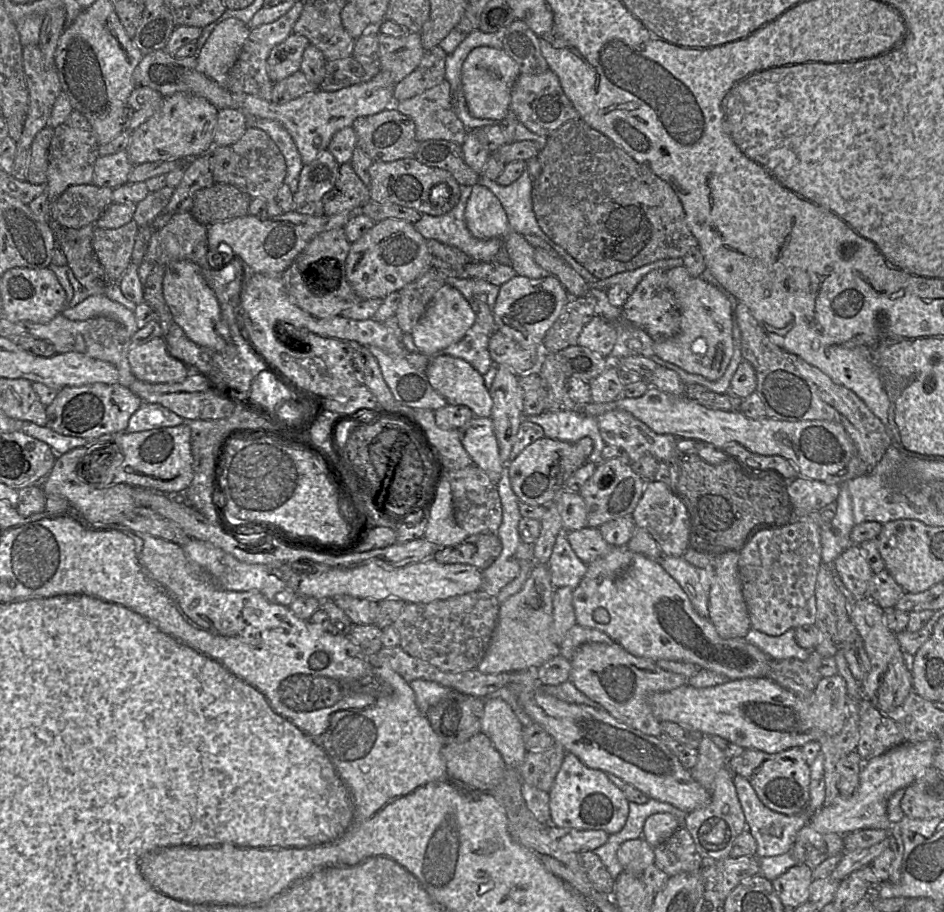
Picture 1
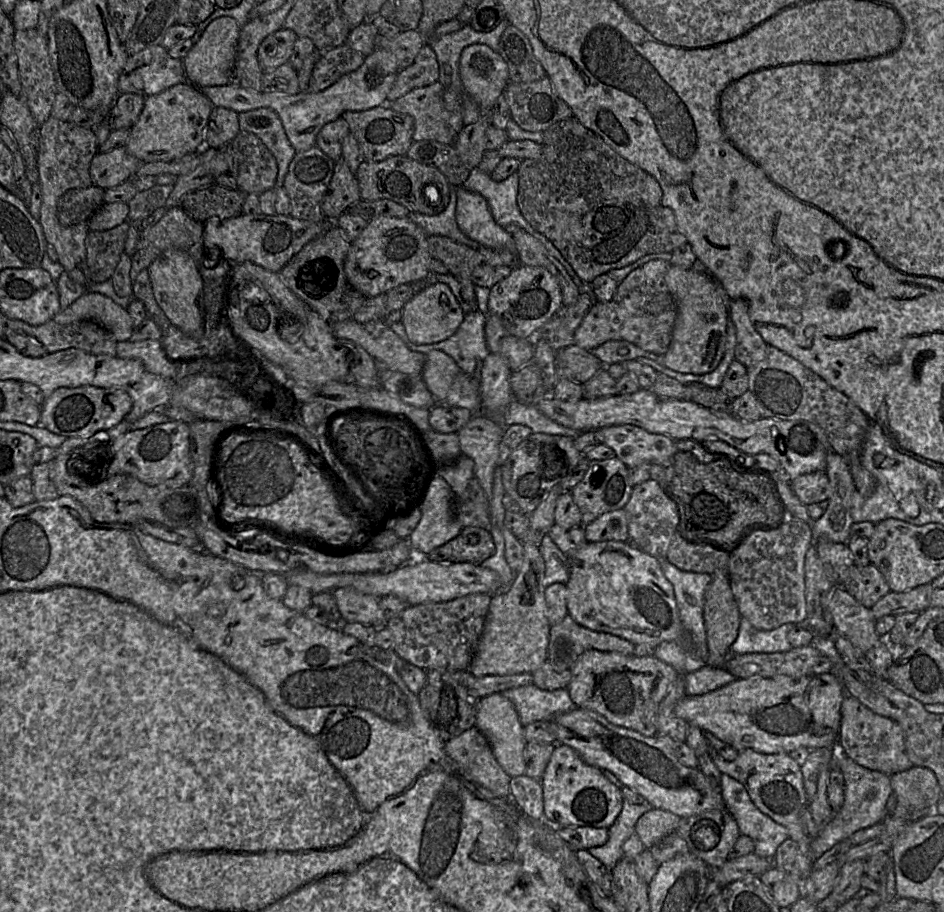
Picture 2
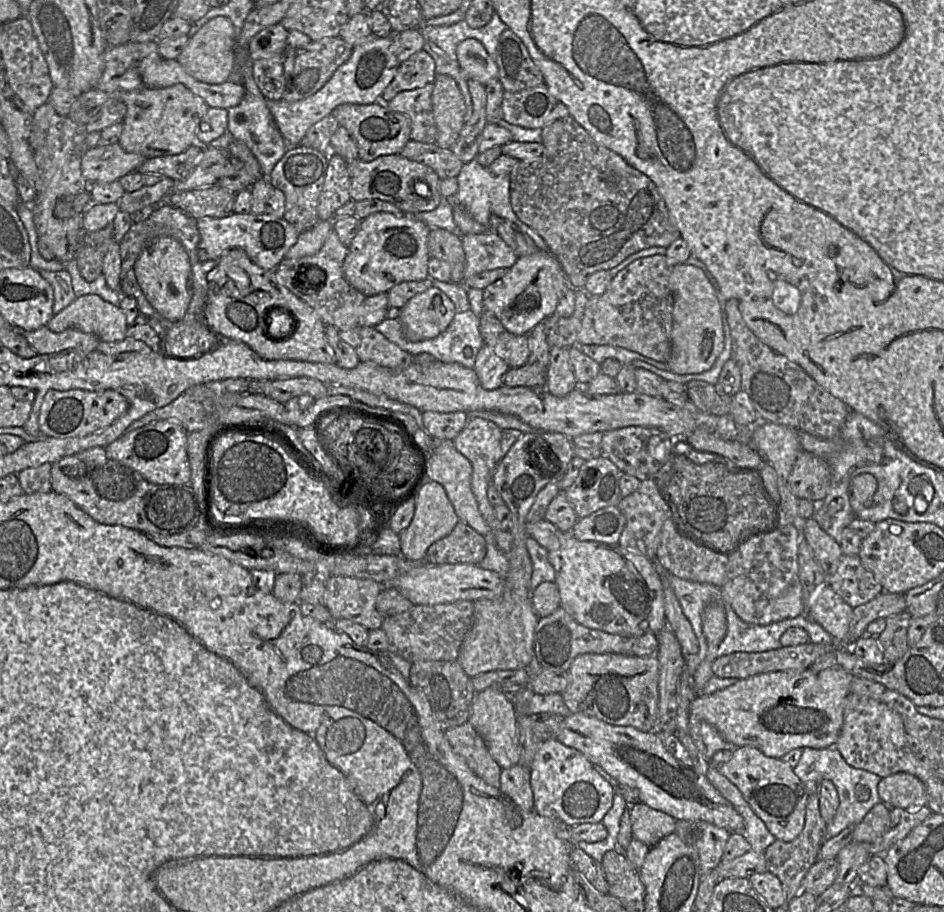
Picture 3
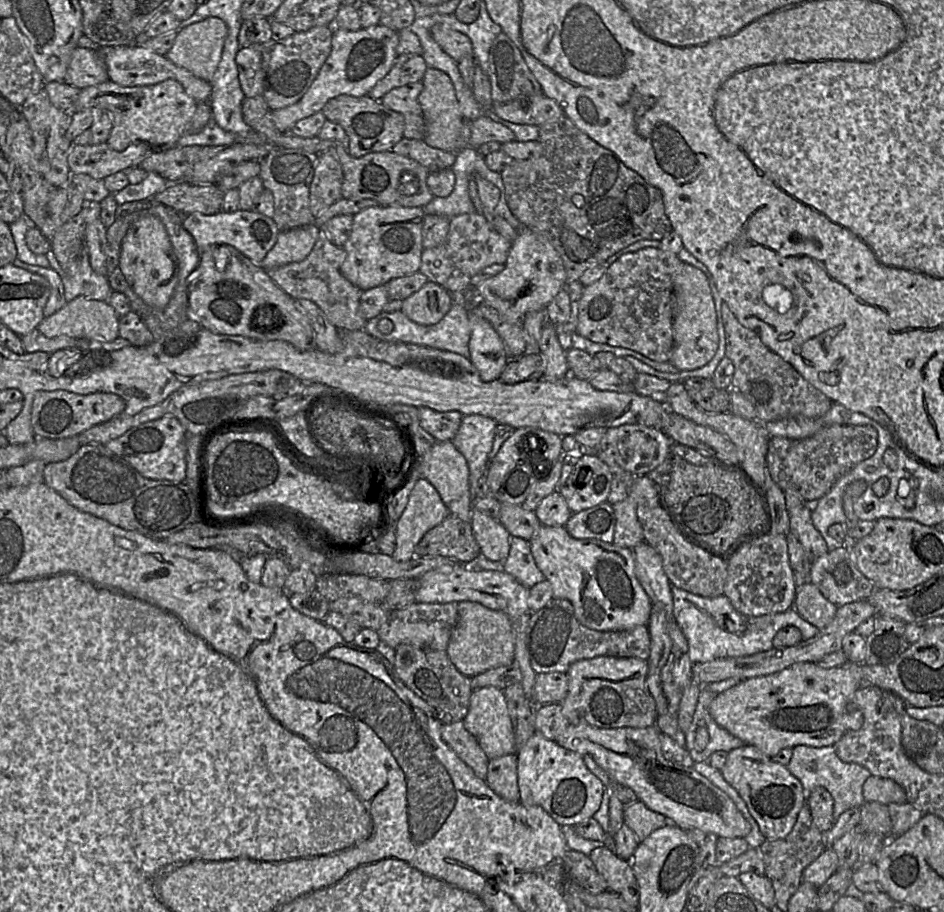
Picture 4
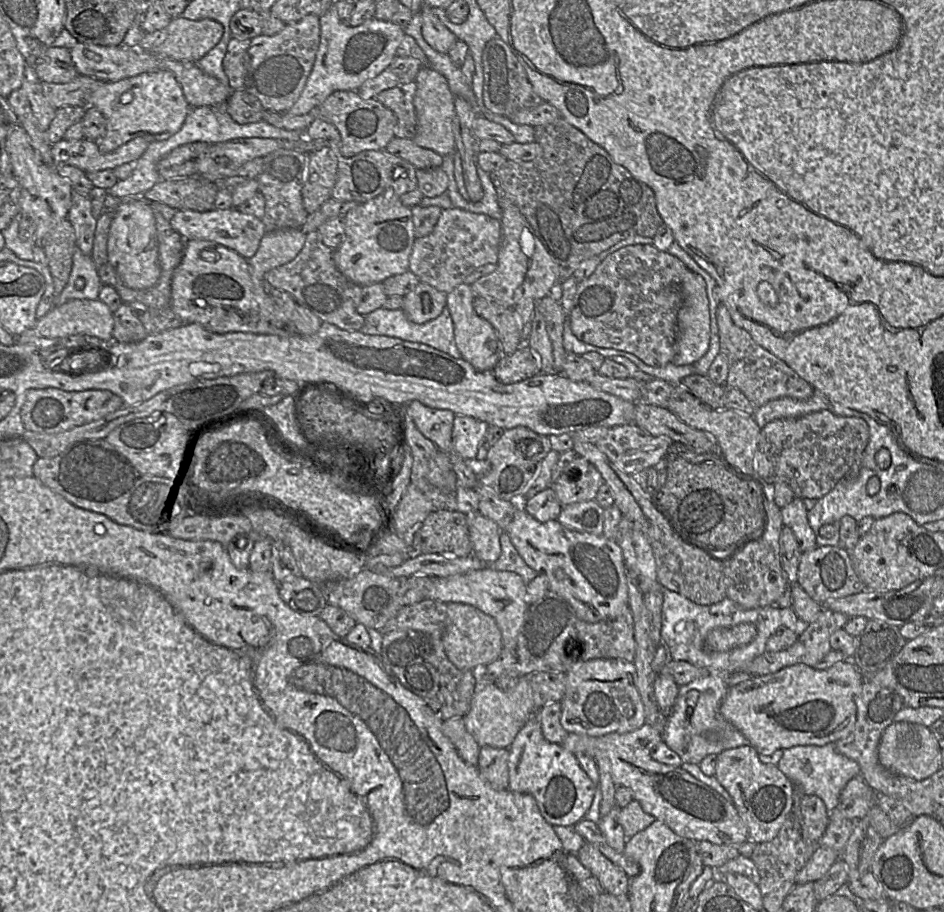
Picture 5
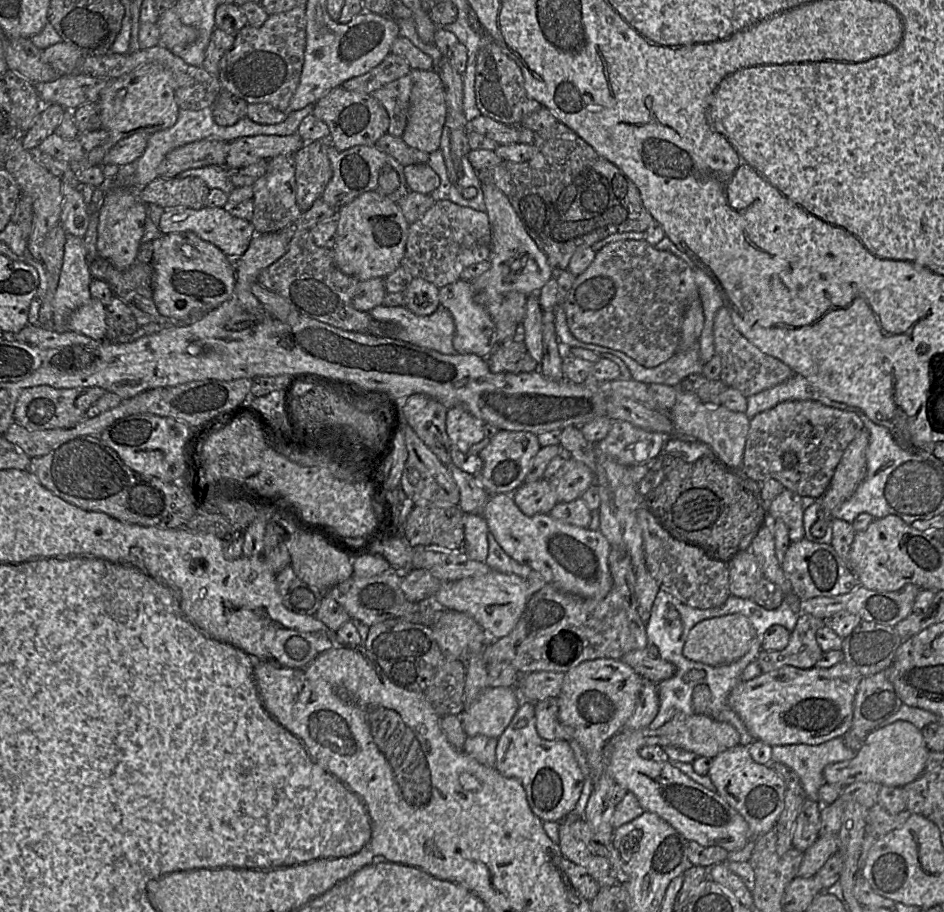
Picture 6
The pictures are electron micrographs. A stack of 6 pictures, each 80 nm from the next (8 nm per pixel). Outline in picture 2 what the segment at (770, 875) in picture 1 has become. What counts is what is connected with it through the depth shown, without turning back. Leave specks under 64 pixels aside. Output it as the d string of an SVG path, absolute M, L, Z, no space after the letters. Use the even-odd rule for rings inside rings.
M838 745L830 748L814 748L801 765L805 792L810 802L816 794L819 776L819 766L829 763L831 768L838 768L844 777L844 803L831 820L821 828L818 835L811 841L811 852L827 851L835 843L849 838L856 831L873 826L886 820L893 812L896 798L890 785L890 776L882 772L870 770L858 765L842 751ZM722 773L718 790L725 802L726 809L737 821L740 833L753 840L754 853L771 861L778 846L789 838L787 828L762 813L751 800L744 785L731 776Z

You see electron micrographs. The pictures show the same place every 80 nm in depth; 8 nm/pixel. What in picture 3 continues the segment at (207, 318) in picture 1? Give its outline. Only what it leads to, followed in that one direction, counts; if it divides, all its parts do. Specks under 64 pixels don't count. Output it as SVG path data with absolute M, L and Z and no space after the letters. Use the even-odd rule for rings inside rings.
M160 236L149 243L137 258L132 271L148 302L170 322L182 321L190 301L192 264L182 244L170 237Z

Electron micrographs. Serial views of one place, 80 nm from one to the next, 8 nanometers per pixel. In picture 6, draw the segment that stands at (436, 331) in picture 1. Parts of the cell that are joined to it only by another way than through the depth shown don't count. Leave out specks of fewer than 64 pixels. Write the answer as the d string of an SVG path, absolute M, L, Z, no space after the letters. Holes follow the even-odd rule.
M413 278L403 295L403 306L418 316L431 315L440 306L439 288L421 278Z

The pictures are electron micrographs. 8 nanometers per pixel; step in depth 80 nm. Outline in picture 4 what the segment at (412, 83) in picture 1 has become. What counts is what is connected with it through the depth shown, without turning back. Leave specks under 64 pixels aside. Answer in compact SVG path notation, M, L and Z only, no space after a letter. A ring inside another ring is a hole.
M398 55L391 70L375 84L368 96L381 100L386 93L394 88L421 82L427 68L427 63L422 55Z

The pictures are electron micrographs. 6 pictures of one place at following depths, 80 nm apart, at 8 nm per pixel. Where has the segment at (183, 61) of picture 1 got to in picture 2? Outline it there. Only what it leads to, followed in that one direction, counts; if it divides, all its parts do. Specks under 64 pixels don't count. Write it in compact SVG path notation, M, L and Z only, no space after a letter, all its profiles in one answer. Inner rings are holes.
M162 45L129 53L119 77L121 93L144 96L158 94L176 84L188 82L182 59L171 57Z

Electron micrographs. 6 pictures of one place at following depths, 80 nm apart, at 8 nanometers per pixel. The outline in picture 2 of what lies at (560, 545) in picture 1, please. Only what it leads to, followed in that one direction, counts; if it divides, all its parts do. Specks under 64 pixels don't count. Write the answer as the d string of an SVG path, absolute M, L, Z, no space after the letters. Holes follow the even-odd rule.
M548 535L543 538L538 548L545 564L544 587L546 588L553 583L566 584L569 580L567 554L555 545Z

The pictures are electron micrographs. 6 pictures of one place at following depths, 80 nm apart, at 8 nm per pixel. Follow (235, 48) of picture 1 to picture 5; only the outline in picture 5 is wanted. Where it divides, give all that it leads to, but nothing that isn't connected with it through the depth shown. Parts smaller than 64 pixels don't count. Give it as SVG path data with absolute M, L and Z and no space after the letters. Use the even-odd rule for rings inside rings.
M184 17L172 18L165 29L167 37L165 41L155 49L148 51L157 53L163 57L177 61L194 64L215 47L223 37L224 28L221 23L213 19L187 20Z

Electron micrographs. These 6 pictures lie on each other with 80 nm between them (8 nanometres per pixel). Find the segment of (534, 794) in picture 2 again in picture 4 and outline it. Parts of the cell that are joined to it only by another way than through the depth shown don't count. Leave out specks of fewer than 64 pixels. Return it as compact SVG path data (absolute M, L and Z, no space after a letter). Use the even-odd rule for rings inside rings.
M516 754L490 759L485 781L503 799L520 802Z

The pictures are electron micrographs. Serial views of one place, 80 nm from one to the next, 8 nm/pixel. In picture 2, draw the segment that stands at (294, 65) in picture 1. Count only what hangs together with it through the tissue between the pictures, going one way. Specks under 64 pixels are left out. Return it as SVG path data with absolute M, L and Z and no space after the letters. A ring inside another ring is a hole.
M286 28L268 35L259 45L257 52L262 70L271 72L285 63L290 63L297 38L295 32Z

